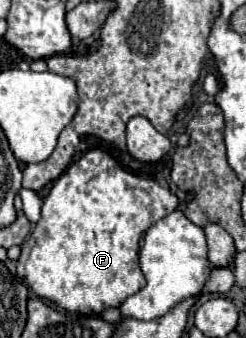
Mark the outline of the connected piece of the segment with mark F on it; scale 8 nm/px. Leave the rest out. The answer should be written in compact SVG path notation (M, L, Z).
M101 148L89 150L55 180L53 188L45 196L41 218L21 246L17 276L23 278L39 298L51 300L67 312L95 316L107 308L117 308L125 298L145 286L145 278L139 268L141 234L151 224L171 214L175 206L177 198L169 188L163 188L151 178L141 178L123 170L115 158Z

